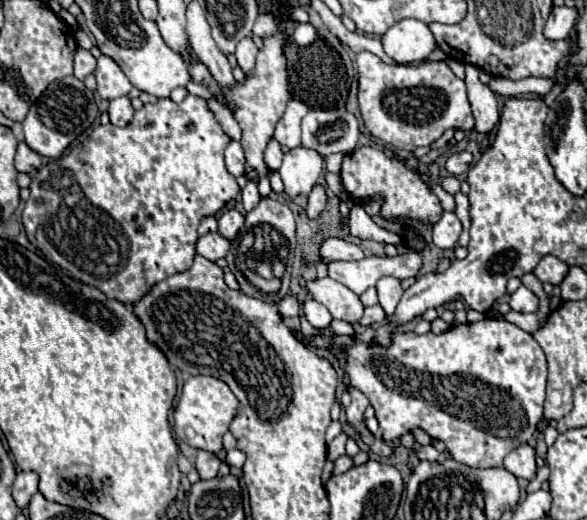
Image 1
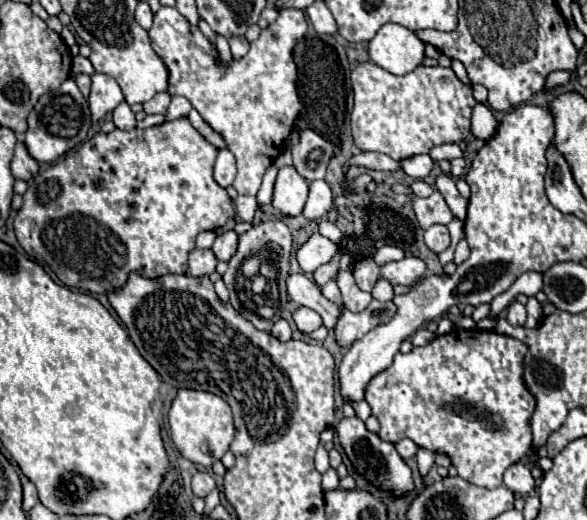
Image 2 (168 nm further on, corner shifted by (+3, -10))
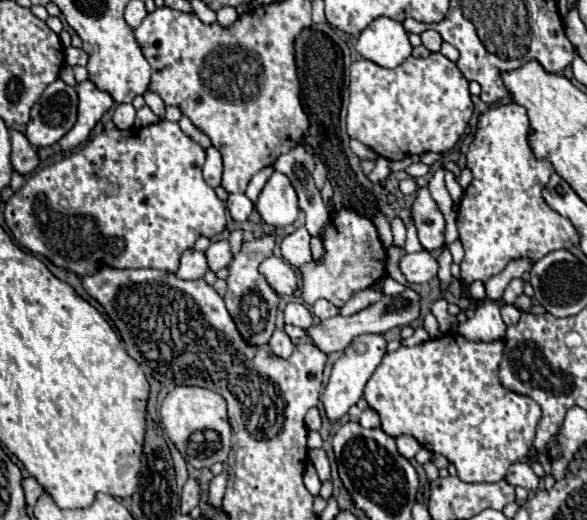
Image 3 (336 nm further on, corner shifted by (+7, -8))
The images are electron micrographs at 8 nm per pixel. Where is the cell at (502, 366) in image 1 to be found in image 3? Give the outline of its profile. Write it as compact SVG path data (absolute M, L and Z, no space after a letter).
M445 334L413 348L401 346L383 356L365 386L365 400L381 416L381 428L385 434L395 438L401 434L415 436L427 450L443 454L451 464L455 464L457 476L463 482L499 482L505 478L507 468L531 450L535 428L541 418L541 408L535 400L515 394L499 382L497 368L503 348L505 344L501 340L471 342L459 334Z

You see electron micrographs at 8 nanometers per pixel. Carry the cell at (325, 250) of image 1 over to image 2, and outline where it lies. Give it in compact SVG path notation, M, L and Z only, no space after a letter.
M313 234L299 250L297 250L297 260L299 266L305 272L315 272L321 264L327 264L333 260L333 256L339 252L339 246L331 242L329 238L321 234Z

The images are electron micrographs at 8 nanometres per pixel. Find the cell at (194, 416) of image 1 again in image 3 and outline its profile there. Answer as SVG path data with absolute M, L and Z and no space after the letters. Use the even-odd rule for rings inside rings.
M177 386L165 396L159 414L167 436L193 468L209 468L215 462L227 460L231 450L231 426L227 420L227 406L221 394L197 386ZM195 434L197 442L191 442Z

